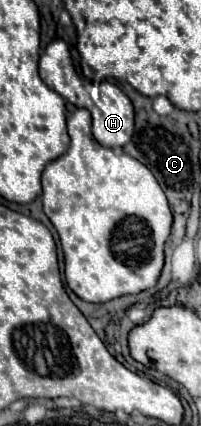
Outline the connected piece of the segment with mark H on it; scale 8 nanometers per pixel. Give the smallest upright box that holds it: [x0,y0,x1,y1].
[39,40,135,148]

